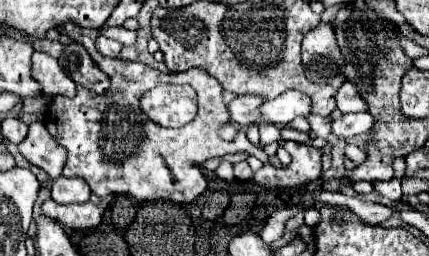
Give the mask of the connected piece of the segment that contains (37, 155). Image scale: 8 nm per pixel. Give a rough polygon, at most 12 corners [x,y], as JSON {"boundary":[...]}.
{"boundary":[[43,122],[29,126],[19,152],[61,176],[67,150],[51,138]]}

